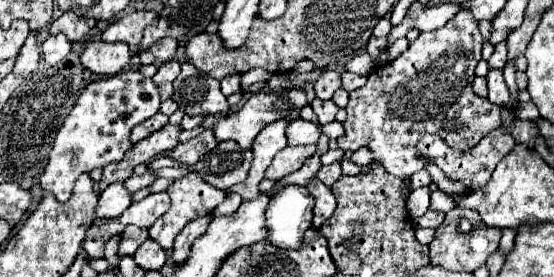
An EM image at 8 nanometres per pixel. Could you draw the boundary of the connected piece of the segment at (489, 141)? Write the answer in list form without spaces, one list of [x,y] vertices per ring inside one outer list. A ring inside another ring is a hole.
[[[502,105],[502,107],[500,107],[500,117],[502,117],[502,125],[500,125],[498,129],[490,131],[486,137],[482,137],[480,143],[474,145],[474,147],[468,149],[468,151],[452,149],[452,147],[448,147],[448,145],[444,143],[444,139],[440,139],[438,135],[430,135],[430,133],[422,135],[422,139],[420,139],[418,145],[416,145],[416,151],[418,151],[424,159],[436,163],[436,165],[446,173],[448,179],[460,181],[468,191],[482,189],[482,187],[488,183],[488,179],[490,179],[492,171],[496,169],[498,161],[502,161],[502,159],[512,151],[512,147],[516,145],[516,141],[514,141],[514,137],[512,137],[512,133],[510,133],[512,123],[516,121],[516,109],[514,109],[514,107],[508,107],[508,105]]]

